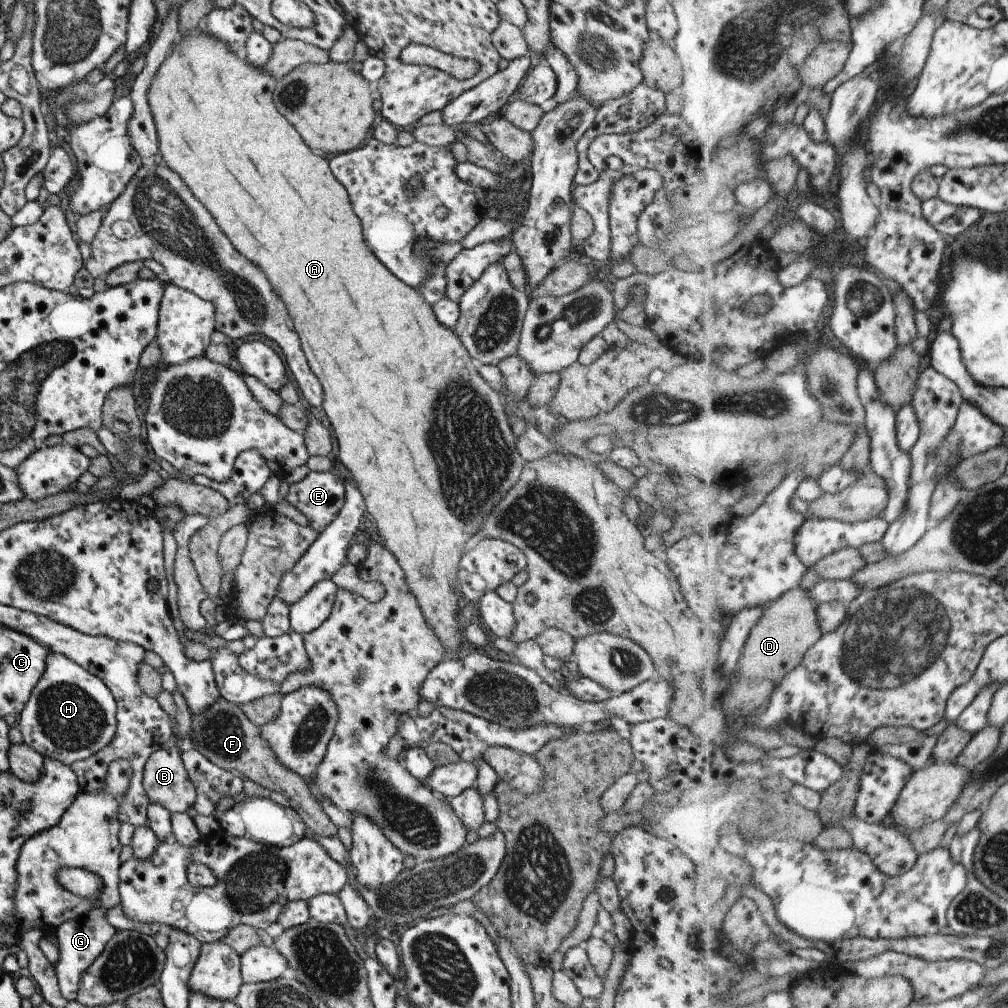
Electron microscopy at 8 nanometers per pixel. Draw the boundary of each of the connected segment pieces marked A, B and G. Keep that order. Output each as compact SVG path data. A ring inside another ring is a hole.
M201 30L184 34L184 36L171 47L169 55L159 66L156 78L153 79L147 92L147 99L157 130L159 154L168 168L180 175L194 196L216 218L215 221L224 230L224 234L230 238L234 248L247 260L252 260L254 264L258 264L266 272L266 276L268 276L270 284L274 286L274 290L278 292L280 300L284 300L284 304L288 306L290 316L292 316L294 326L296 326L296 332L300 334L301 347L309 367L320 378L319 381L323 388L321 406L338 439L340 462L344 464L346 470L350 471L358 483L365 500L366 510L374 516L373 520L376 521L371 532L396 557L403 570L406 584L415 596L427 625L440 639L446 657L458 657L464 654L464 649L461 647L464 632L461 634L460 621L462 618L459 614L459 609L463 603L459 597L457 577L464 547L468 544L468 540L481 530L481 526L493 508L518 482L522 469L528 462L518 452L517 438L509 425L501 396L478 373L477 363L454 334L453 329L438 322L433 308L424 300L420 292L392 274L384 266L384 263L378 260L375 254L372 254L363 237L363 224L354 212L345 186L332 176L329 158L317 152L314 154L304 144L300 134L274 108L273 90L278 79L272 73L252 66L244 56L234 54L223 42L202 33ZM436 384L448 396L448 400L456 404L460 420L452 420L452 408L440 408L440 392L436 392Z
M177 744L151 754L144 765L143 787L150 803L161 804L171 813L185 813L197 799Z
M103 907L90 909L86 914L71 918L68 922L62 923L53 930L58 940L59 959L55 964L55 975L62 996L67 1001L74 1001L77 998L78 985L82 973L102 954L106 944L117 931L106 921Z

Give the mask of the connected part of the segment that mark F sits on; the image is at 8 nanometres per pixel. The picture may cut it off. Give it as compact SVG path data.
M222 697L203 713L192 715L191 727L190 741L194 744L195 749L210 762L227 771L236 770L238 774L244 774L256 784L286 796L290 807L304 819L308 830L314 832L318 837L337 836L337 826L313 797L307 782L299 774L288 770L278 762L268 743L261 737L259 727L246 718L244 711L238 705L232 704Z

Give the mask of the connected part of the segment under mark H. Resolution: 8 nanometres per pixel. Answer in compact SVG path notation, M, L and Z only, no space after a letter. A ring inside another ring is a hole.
M49 650L44 674L18 715L16 725L23 742L29 747L43 757L71 765L112 742L117 729L116 709L114 695L101 678L84 670L62 653Z

